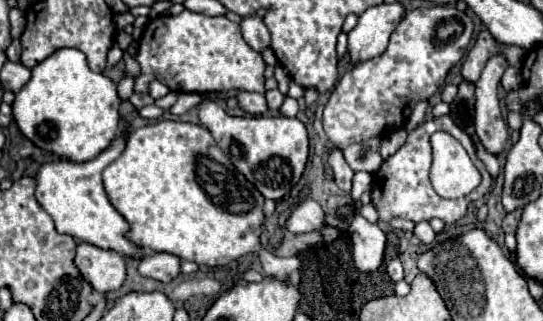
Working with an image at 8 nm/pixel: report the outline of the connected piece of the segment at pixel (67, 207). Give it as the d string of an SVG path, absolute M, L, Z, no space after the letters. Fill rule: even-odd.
M116 138L112 142L112 146L106 148L100 156L83 163L67 160L43 163L42 168L38 170L38 176L36 176L36 184L38 184L36 200L52 216L58 232L70 234L70 236L84 240L88 244L94 244L98 248L114 250L120 256L142 260L144 250L128 238L130 224L110 204L102 182L102 172L112 160L116 160L122 154L124 144L126 144L126 138Z

